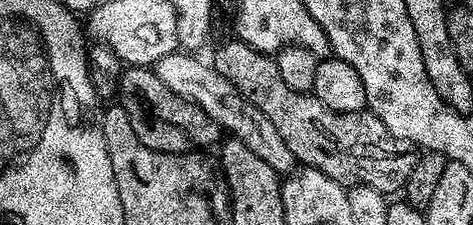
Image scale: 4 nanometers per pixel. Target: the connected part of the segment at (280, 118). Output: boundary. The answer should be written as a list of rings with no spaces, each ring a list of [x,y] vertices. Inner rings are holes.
[[[239,40],[231,41],[217,52],[214,59],[216,70],[222,76],[226,76],[226,80],[230,80],[230,84],[234,84],[234,88],[238,88],[240,94],[245,94],[255,106],[266,112],[266,120],[270,120],[270,124],[278,128],[282,140],[286,140],[290,152],[294,152],[297,163],[322,171],[330,180],[340,183],[345,188],[359,184],[381,190],[385,196],[392,196],[395,190],[397,193],[408,183],[408,177],[410,172],[414,172],[414,164],[418,157],[418,148],[410,140],[394,137],[384,127],[382,120],[378,120],[378,116],[367,108],[358,112],[334,112],[326,108],[326,104],[322,104],[322,100],[318,100],[315,94],[303,94],[292,90],[290,84],[282,80],[273,55],[263,54],[261,50],[256,50],[250,44]]]

